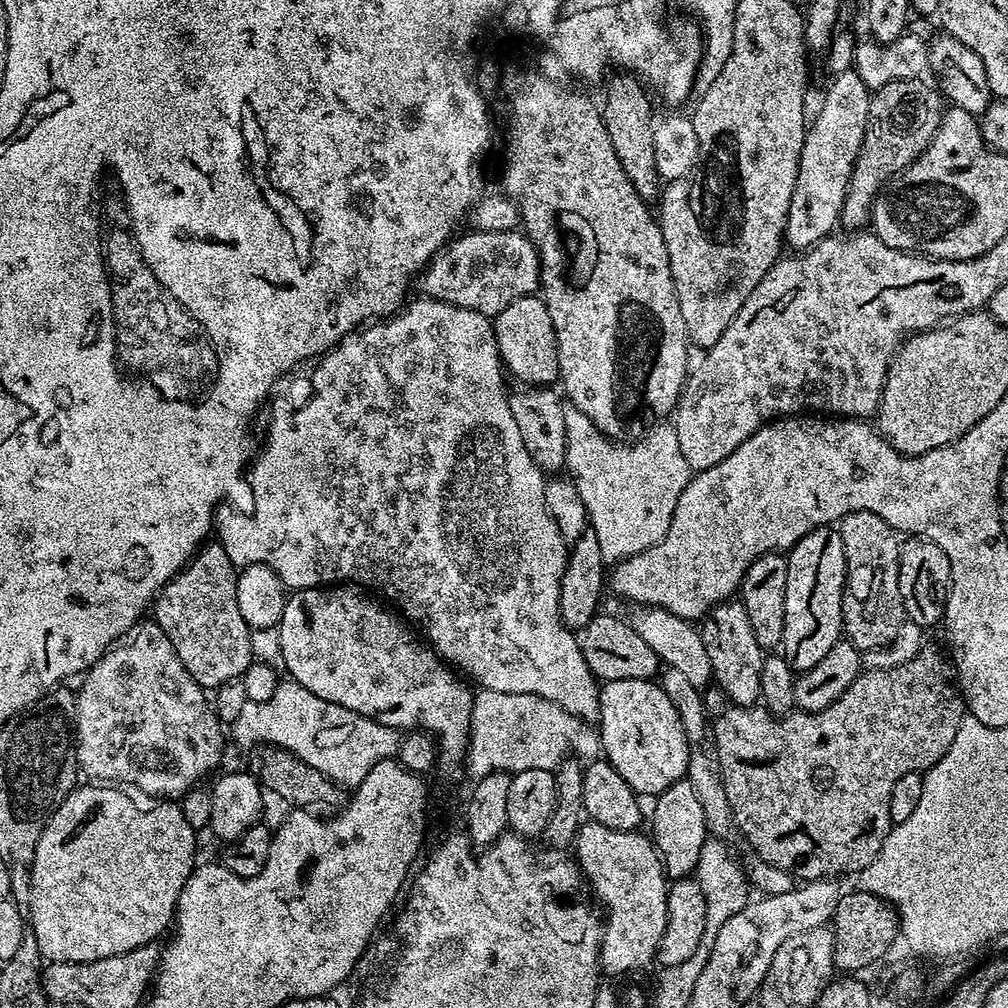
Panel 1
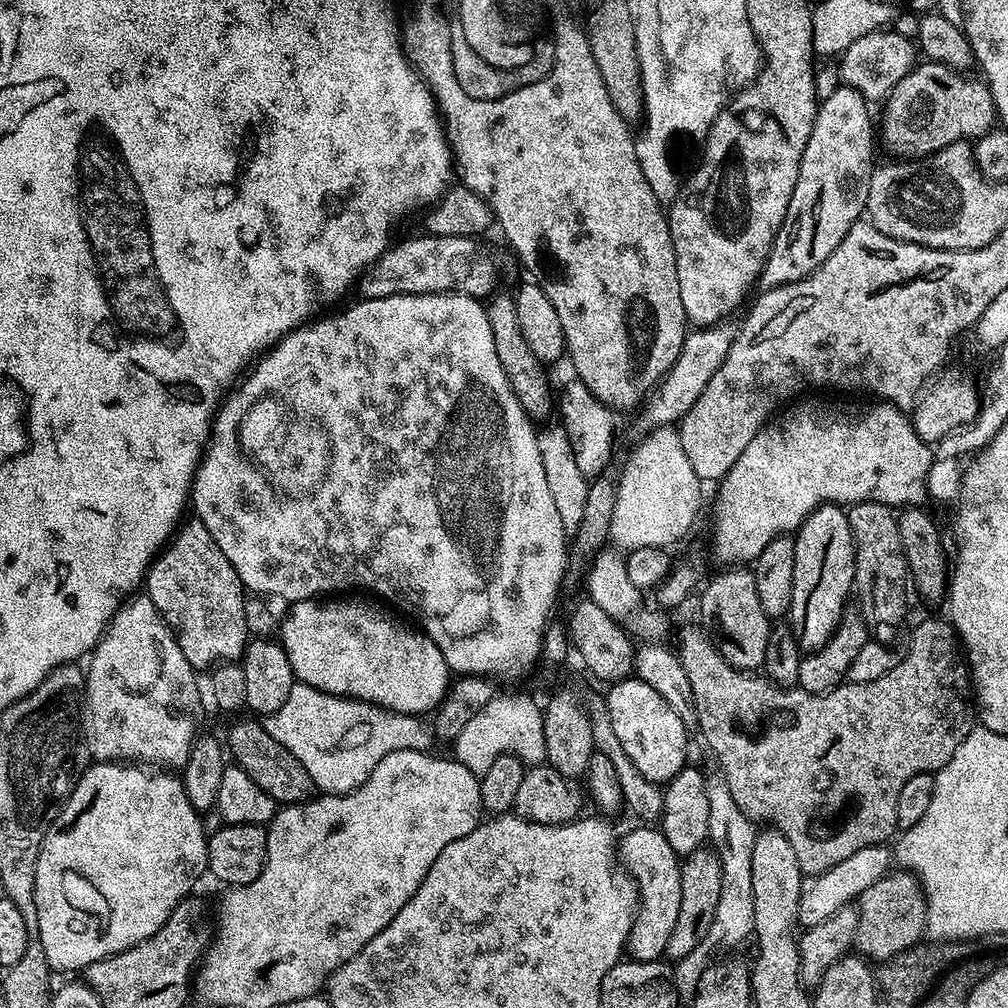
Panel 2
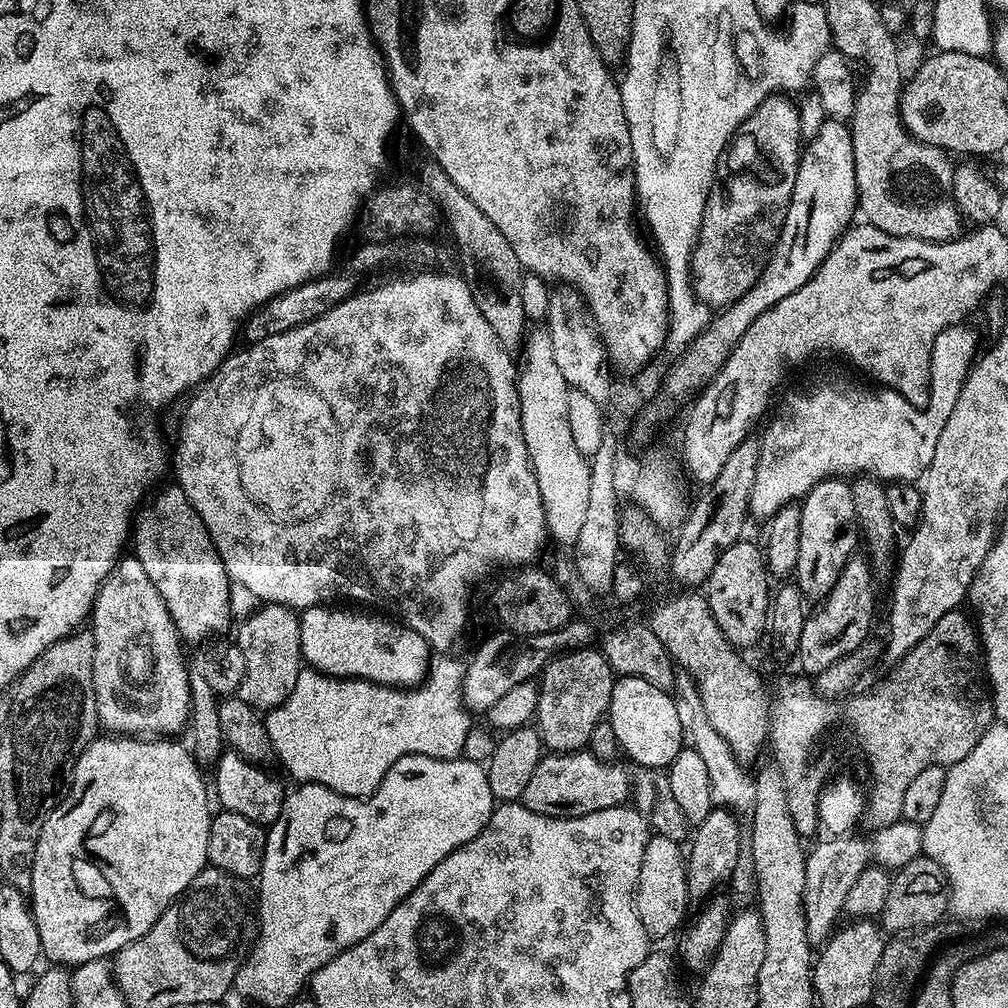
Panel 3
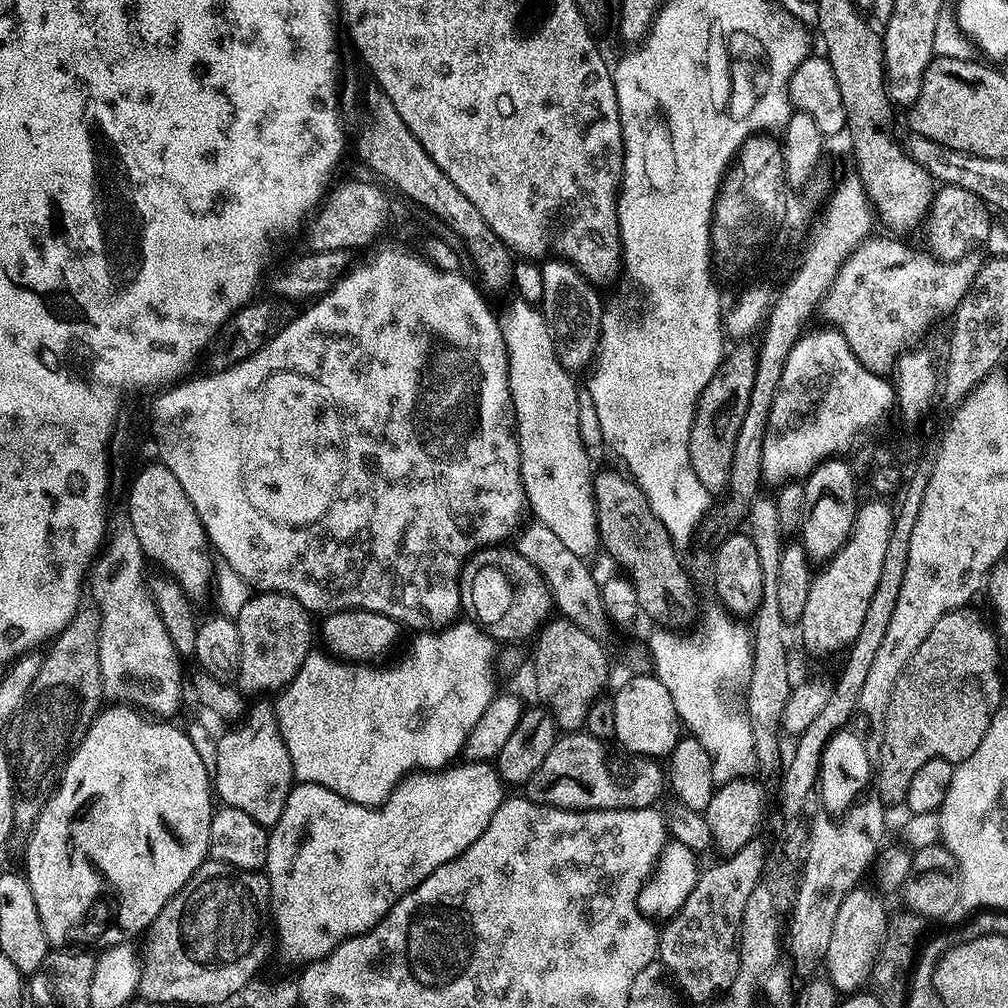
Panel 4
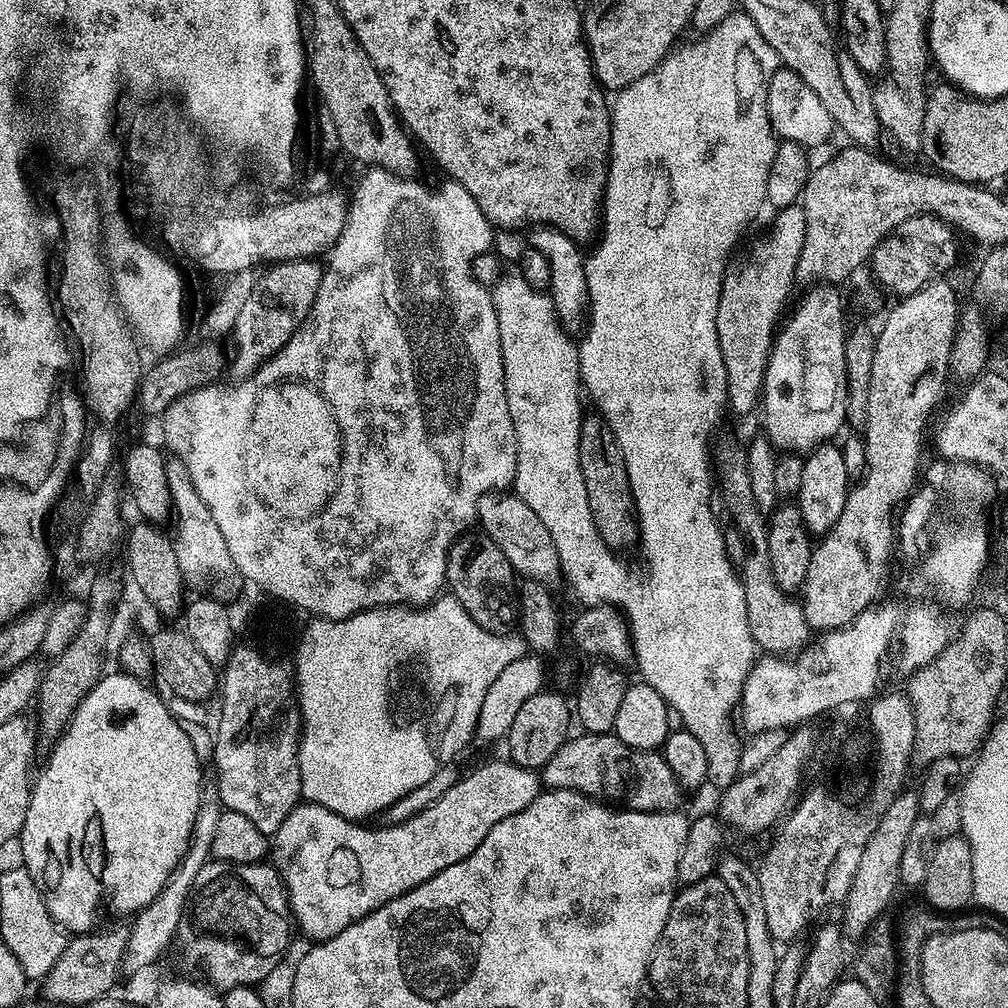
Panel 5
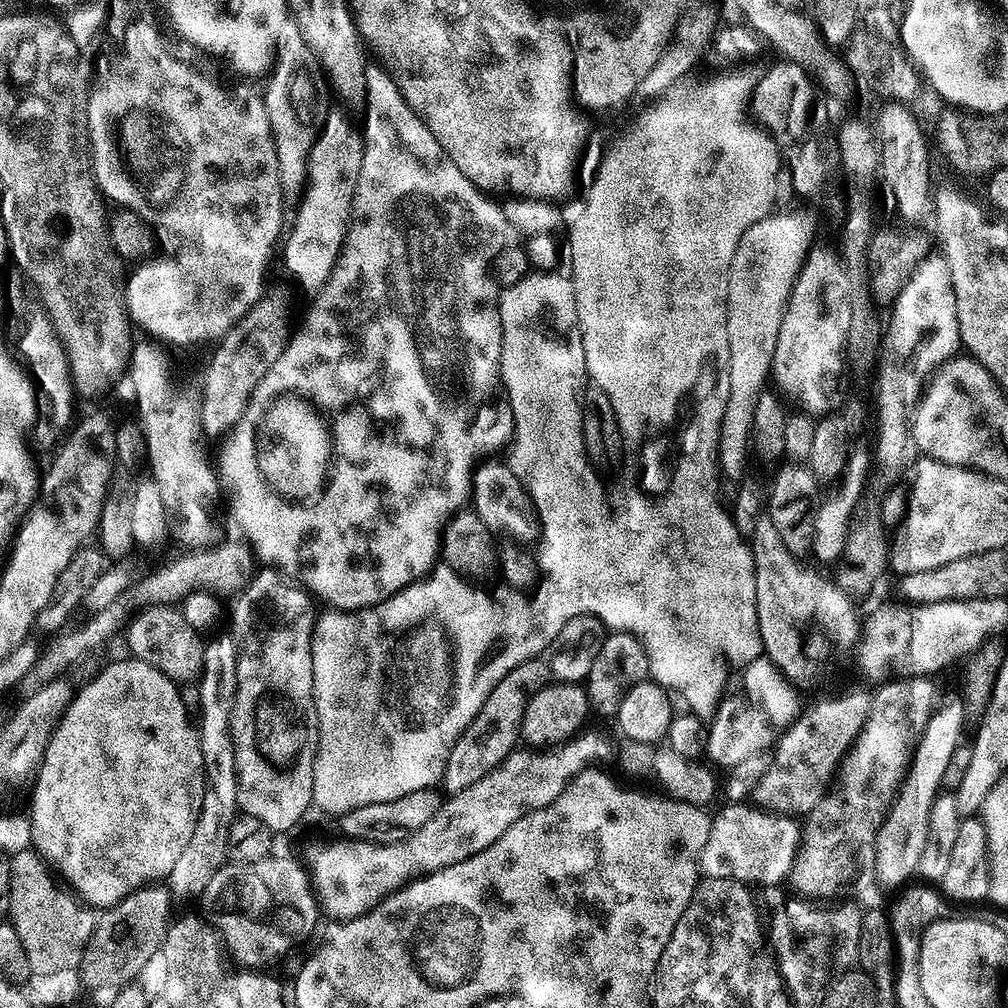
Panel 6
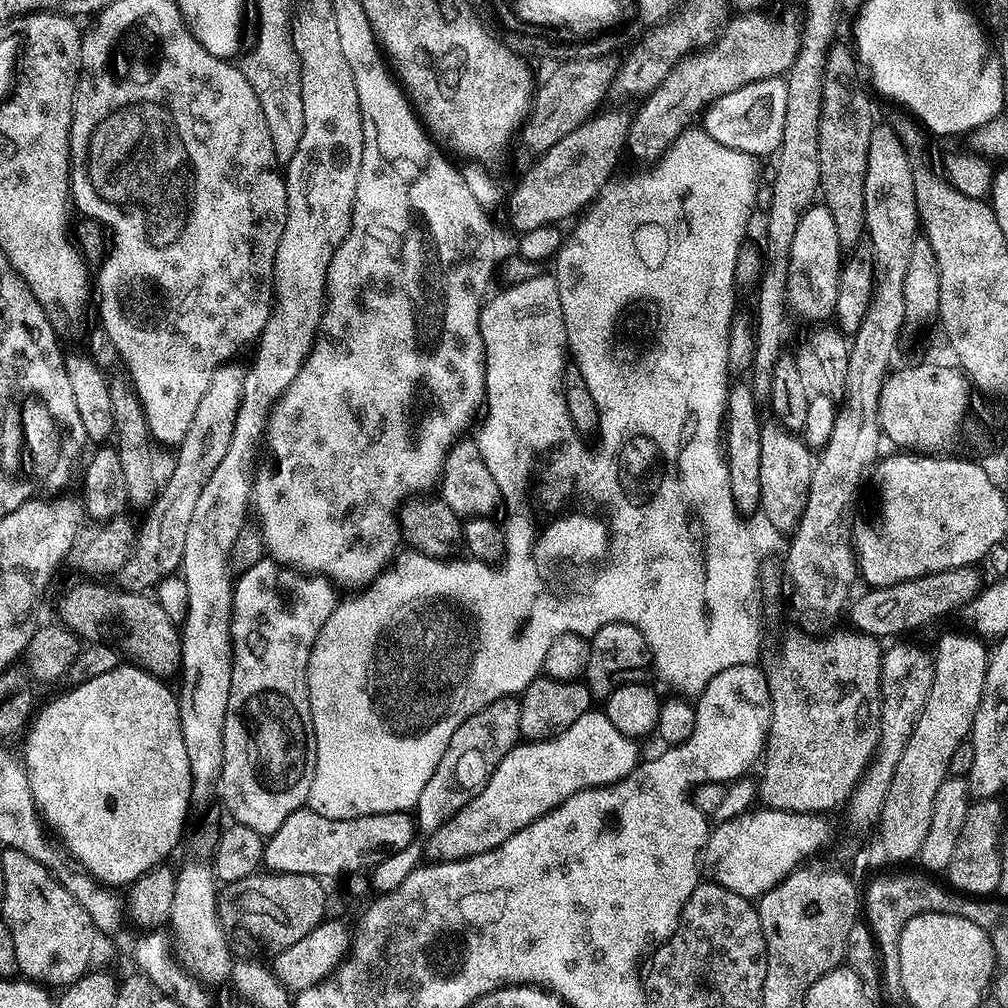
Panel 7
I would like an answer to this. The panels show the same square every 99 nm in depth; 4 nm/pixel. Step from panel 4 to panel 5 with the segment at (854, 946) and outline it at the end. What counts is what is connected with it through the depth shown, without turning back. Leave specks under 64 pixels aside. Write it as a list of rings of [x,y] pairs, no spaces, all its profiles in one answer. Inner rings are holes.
[[[908,790],[901,791],[880,814],[877,828],[870,834],[869,841],[862,850],[861,861],[858,868],[853,871],[853,884],[842,903],[842,932],[845,937],[863,937],[864,931],[889,911],[888,903],[900,884],[900,863],[906,850],[906,838],[910,838],[910,830],[917,827],[919,820],[916,819],[921,819],[921,816],[919,795]]]

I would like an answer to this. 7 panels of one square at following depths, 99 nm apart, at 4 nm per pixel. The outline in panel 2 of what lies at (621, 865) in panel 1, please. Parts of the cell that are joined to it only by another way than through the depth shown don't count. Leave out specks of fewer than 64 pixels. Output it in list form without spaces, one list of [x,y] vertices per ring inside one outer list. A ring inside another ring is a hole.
[[[656,826],[632,828],[618,840],[618,856],[629,876],[636,881],[638,907],[636,919],[628,935],[627,955],[633,961],[659,960],[666,953],[670,930],[678,919],[678,905],[682,902],[680,861],[676,851],[666,842],[663,832]]]

